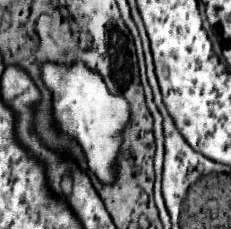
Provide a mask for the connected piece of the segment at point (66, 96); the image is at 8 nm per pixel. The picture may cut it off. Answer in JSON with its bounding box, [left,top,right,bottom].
[42,63,130,183]

